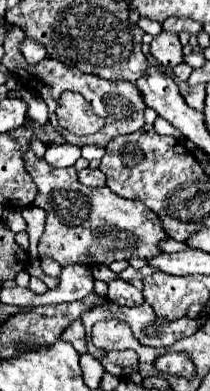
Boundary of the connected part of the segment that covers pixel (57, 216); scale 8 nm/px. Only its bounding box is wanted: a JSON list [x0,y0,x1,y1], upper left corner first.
[25,150,169,268]

